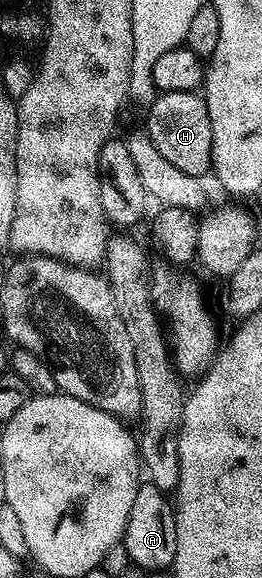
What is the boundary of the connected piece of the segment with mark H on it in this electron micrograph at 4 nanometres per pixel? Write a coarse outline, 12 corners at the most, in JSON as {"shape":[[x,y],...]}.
{"shape":[[159,93],[144,129],[168,163],[205,179],[212,120],[201,93]]}

